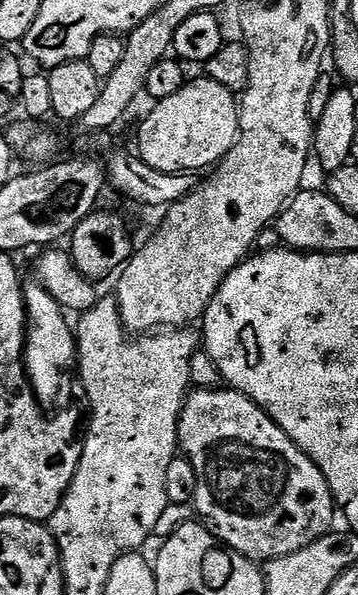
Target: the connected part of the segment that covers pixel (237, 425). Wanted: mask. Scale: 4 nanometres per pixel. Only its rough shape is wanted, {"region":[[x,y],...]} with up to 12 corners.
{"region":[[193,388],[194,506],[251,561],[333,528],[320,468],[244,393]]}

